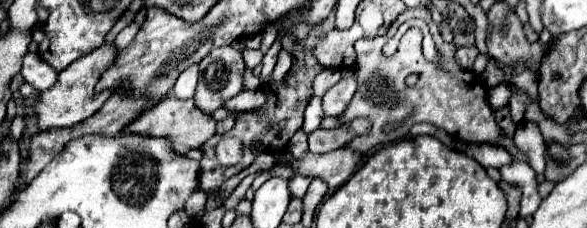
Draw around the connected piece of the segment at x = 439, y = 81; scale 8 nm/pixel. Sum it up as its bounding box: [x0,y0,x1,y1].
[341,27,501,153]

